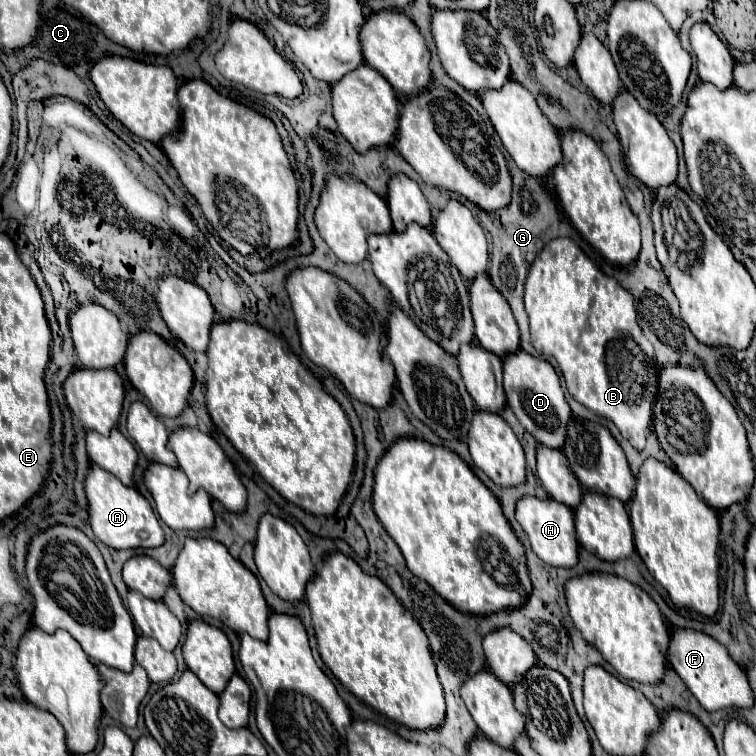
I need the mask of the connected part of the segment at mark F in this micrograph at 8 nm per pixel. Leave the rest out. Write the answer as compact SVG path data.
M675 628L669 640L667 662L683 678L687 688L695 694L695 698L705 710L715 712L729 706L739 706L739 708L753 706L753 692L743 668L727 654L727 650L715 638L697 630Z

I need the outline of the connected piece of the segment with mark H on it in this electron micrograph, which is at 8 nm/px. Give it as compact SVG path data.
M523 496L517 500L515 506L517 522L523 526L523 530L529 536L533 552L547 562L549 566L559 568L571 568L577 562L577 538L575 538L575 526L573 526L573 510L557 500L551 498L537 498L537 496Z

